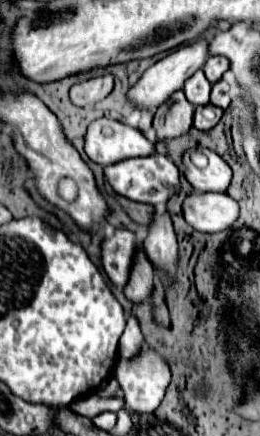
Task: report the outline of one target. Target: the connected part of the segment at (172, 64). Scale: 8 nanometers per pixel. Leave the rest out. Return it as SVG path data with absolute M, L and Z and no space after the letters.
M198 40L194 44L186 44L186 46L180 46L176 48L174 52L170 52L168 56L164 56L162 60L158 60L154 66L150 66L142 78L128 90L126 98L128 102L132 102L134 106L138 108L146 108L146 110L152 110L156 112L176 90L182 90L184 82L198 70L202 68L204 60L206 60L206 54L208 54L208 40Z

